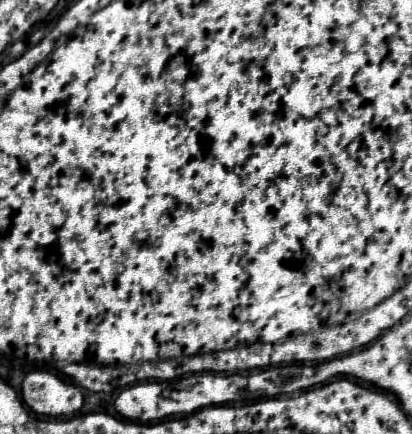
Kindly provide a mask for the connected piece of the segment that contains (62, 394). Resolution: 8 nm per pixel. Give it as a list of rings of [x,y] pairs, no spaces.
[[[34,370],[26,374],[22,382],[22,401],[36,414],[73,418],[84,404],[84,395],[80,387],[77,386],[76,393],[76,386],[64,385],[64,381],[57,375]]]

